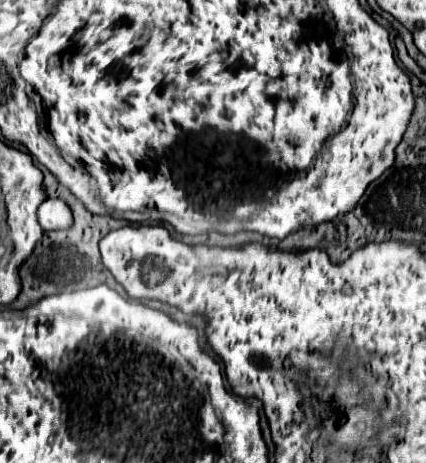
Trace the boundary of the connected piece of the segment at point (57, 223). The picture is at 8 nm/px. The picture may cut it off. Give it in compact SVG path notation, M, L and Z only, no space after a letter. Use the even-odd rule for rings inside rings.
M45 199L45 201L39 205L39 211L37 211L39 225L41 225L45 231L71 227L71 217L73 217L73 215L71 215L71 209L69 209L67 203L61 201L61 199Z

